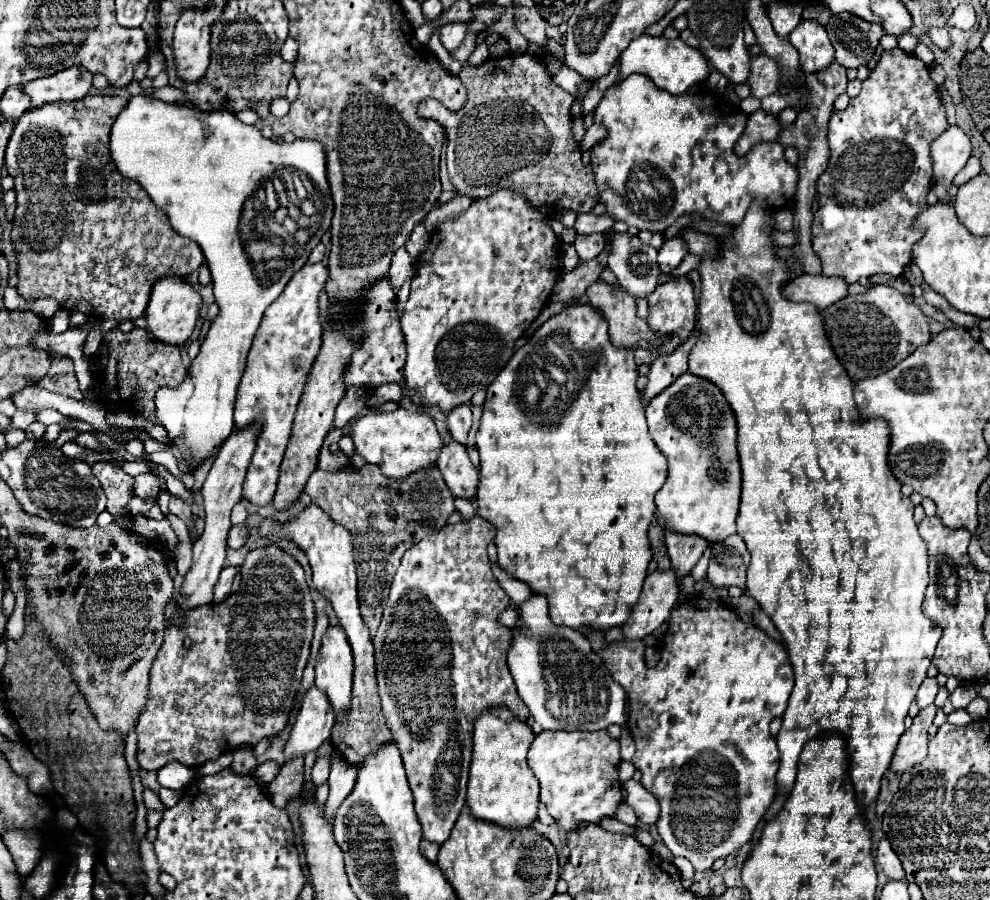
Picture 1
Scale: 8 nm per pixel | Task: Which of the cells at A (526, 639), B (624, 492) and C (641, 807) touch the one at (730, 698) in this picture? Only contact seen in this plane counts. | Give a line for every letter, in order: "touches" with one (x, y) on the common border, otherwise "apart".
A: touches (610, 674)
B: touches (595, 631)
C: touches (655, 797)

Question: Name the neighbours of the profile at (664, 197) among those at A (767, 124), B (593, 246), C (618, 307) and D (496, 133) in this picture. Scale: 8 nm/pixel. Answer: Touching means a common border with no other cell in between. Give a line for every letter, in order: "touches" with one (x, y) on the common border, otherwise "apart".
A: touches (752, 145)
B: apart
C: apart
D: touches (595, 182)

